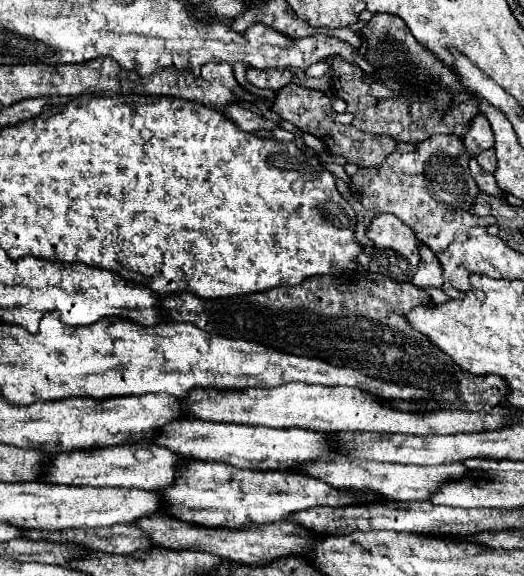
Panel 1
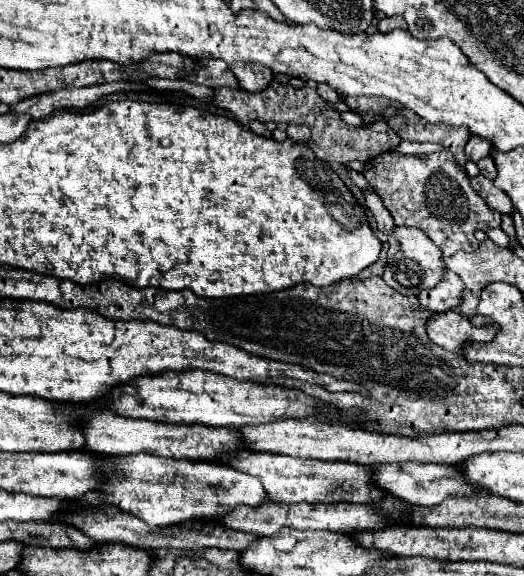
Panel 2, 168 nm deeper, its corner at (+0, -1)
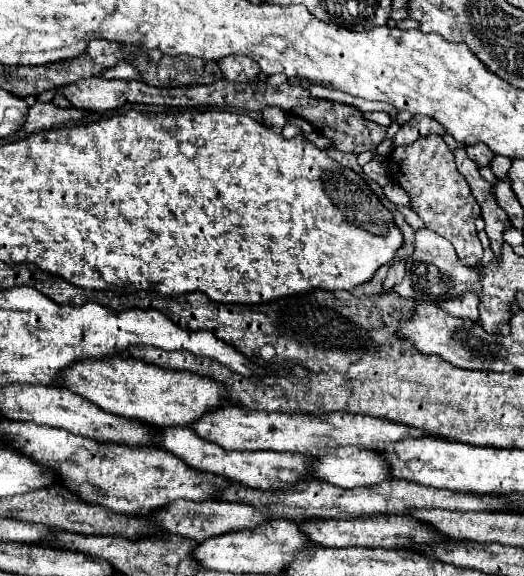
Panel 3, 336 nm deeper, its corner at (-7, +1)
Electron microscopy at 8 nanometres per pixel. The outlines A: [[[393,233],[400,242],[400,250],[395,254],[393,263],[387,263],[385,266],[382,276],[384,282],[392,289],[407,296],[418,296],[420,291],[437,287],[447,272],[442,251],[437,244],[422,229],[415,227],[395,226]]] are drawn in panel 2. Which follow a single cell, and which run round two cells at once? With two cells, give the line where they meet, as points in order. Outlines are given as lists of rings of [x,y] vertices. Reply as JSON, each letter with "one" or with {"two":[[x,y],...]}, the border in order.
{"A":"one"}

